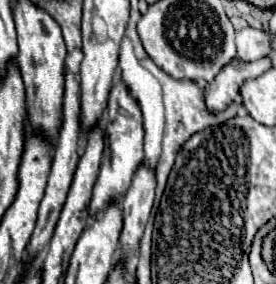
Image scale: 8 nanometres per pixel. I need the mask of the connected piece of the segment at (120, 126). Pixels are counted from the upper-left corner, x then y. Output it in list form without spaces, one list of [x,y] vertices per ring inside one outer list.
[[[121,76],[117,78],[115,86],[111,88],[107,110],[109,112],[107,112],[107,118],[105,118],[105,134],[107,134],[107,156],[109,156],[109,162],[101,164],[101,172],[99,172],[95,190],[93,190],[91,214],[101,212],[107,206],[107,202],[121,198],[121,194],[129,188],[131,178],[133,178],[137,166],[143,160],[145,128],[143,128],[141,108],[137,104],[137,100],[133,100],[133,96],[131,96],[127,84],[121,80]]]

